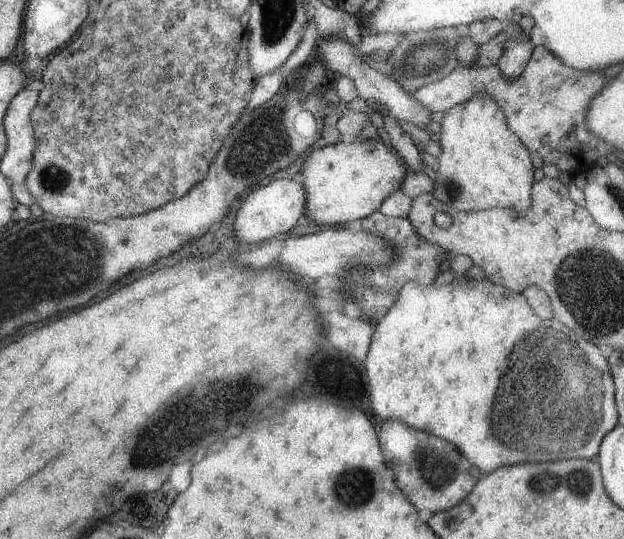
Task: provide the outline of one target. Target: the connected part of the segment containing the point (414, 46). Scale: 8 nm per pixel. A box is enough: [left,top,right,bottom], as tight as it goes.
[388,27,463,94]

